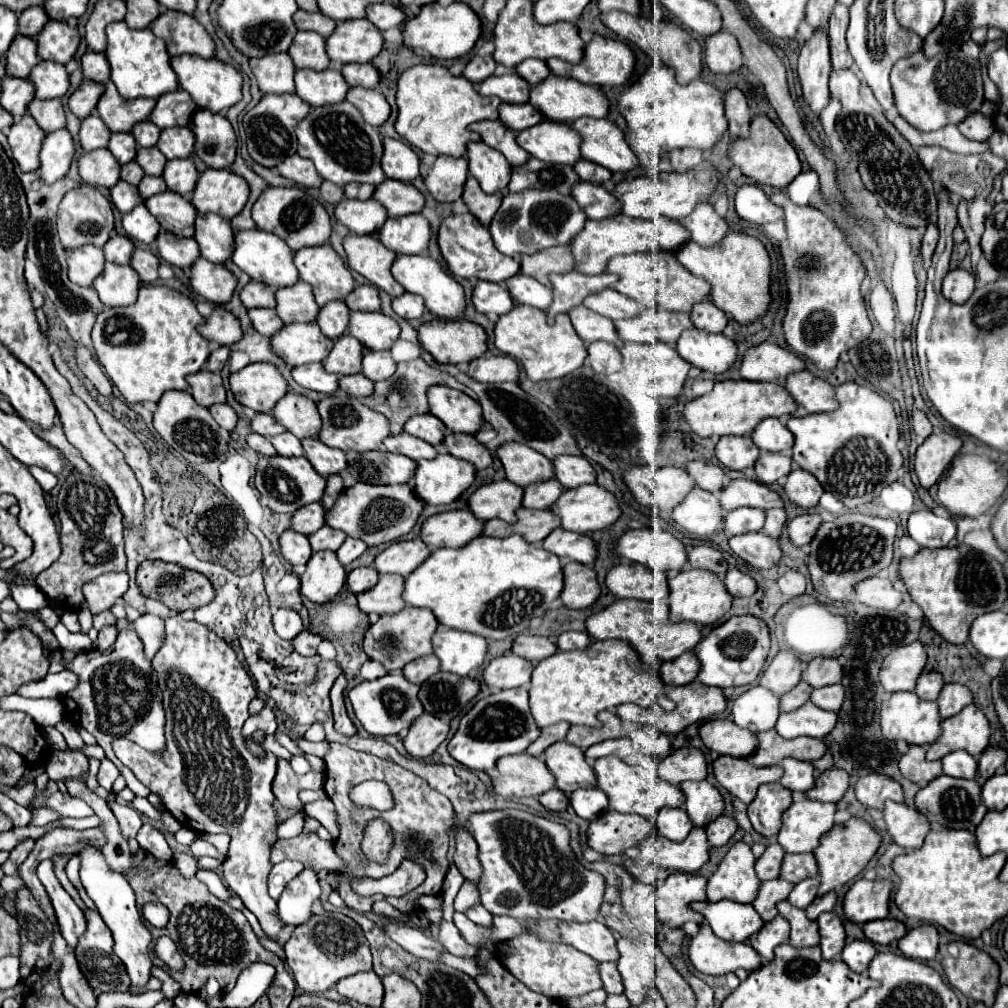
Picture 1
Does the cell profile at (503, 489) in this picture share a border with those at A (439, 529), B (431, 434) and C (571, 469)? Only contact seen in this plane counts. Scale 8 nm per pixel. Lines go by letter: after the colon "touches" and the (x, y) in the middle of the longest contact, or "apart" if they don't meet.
A: touches (474, 515)
B: apart
C: apart

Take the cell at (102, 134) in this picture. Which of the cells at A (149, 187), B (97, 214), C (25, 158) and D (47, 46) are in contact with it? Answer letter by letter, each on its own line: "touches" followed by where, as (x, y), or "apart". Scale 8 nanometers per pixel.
A: apart
B: apart
C: apart
D: apart

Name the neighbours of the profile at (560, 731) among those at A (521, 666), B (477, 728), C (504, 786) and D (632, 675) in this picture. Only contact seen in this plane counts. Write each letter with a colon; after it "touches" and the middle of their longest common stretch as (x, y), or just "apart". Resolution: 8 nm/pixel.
A: apart
B: touches (533, 740)
C: touches (532, 755)
D: touches (556, 722)

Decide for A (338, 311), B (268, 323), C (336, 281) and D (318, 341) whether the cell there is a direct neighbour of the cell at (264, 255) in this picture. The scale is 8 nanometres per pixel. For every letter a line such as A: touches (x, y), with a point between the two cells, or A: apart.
A: apart
B: apart
C: touches (295, 266)
D: apart

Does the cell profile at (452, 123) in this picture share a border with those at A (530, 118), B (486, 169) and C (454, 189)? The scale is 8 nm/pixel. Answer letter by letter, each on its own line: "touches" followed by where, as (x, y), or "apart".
A: touches (497, 110)
B: touches (467, 144)
C: touches (451, 156)

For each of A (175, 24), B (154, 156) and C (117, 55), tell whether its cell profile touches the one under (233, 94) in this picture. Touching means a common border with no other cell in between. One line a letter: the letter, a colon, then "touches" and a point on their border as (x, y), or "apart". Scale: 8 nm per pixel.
A: touches (192, 54)
B: apart
C: touches (174, 72)

